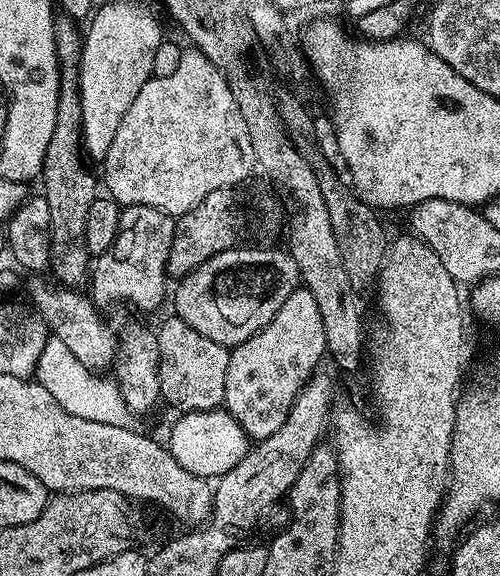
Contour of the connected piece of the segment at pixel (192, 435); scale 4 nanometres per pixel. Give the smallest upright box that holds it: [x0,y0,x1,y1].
[168,408,251,479]

